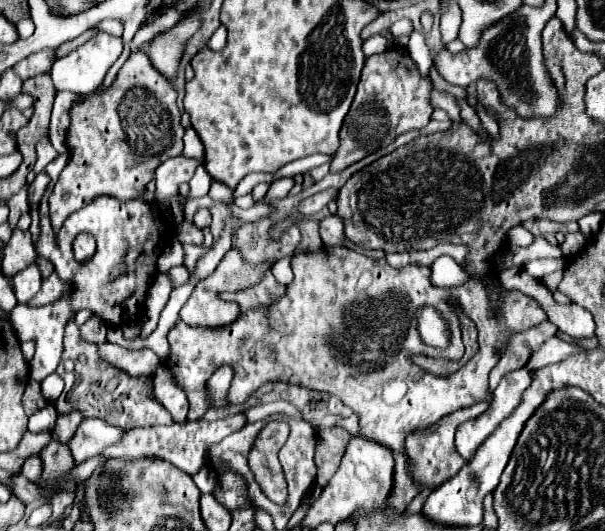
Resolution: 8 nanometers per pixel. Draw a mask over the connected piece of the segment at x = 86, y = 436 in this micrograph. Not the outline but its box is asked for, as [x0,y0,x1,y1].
[67,420,125,464]

